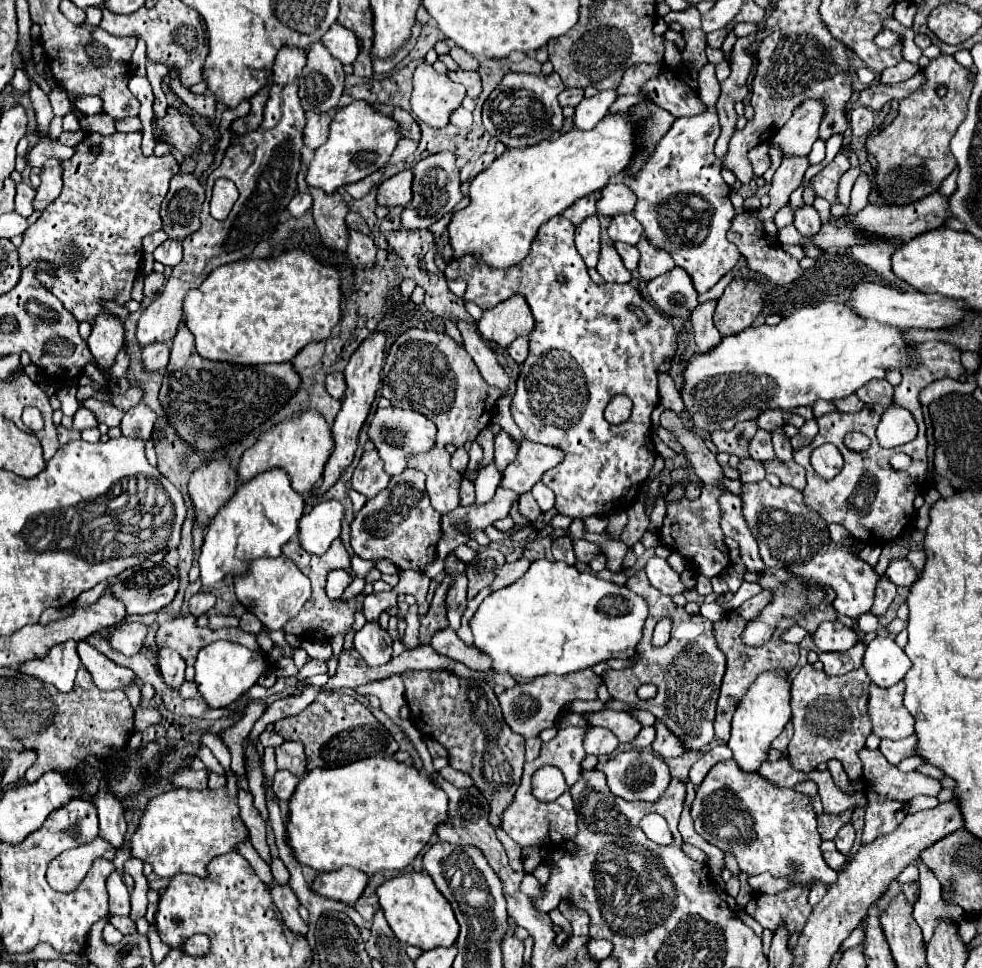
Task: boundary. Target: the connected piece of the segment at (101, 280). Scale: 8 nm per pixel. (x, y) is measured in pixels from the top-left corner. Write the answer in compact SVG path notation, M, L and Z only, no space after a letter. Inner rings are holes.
M99 133L89 135L81 145L75 147L75 155L71 159L63 161L63 191L61 191L61 195L43 211L43 215L29 227L29 231L23 233L23 243L19 247L21 267L27 267L35 259L47 259L49 263L53 263L53 267L57 267L57 277L49 277L45 273L37 273L37 275L39 275L41 283L45 283L45 287L49 287L49 291L53 291L53 295L65 305L65 309L75 315L77 321L95 323L95 317L101 311L107 311L105 307L101 307L103 299L111 299L111 301L115 301L119 305L125 305L131 299L131 287L133 287L133 281L135 281L135 277L139 273L139 263L141 263L141 257L143 257L141 239L145 235L155 233L155 231L159 231L163 227L161 225L161 217L159 217L159 209L161 209L163 197L167 195L169 181L171 181L171 177L175 173L179 173L179 165L177 165L173 155L167 155L167 157L145 157L141 153L141 133L113 133L113 135L107 135L107 137L103 137ZM93 147L99 147L99 153L93 153Z

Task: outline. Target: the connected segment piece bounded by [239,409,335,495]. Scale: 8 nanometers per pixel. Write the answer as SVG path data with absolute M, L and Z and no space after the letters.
M303 411L297 417L289 417L273 427L269 427L251 449L247 449L241 457L239 463L239 479L247 481L251 477L255 477L257 473L263 473L271 467L281 467L289 473L291 477L291 485L297 493L301 495L309 495L309 487L313 487L321 475L323 475L323 467L329 459L329 455L335 449L335 441L333 441L333 431L327 425L325 417L319 415L319 411Z

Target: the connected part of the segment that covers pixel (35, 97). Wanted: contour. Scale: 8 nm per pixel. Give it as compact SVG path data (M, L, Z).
M31 79L31 89L29 89L29 99L33 103L35 109L35 117L37 117L37 127L41 137L49 137L49 123L53 119L53 111L49 105L49 97L43 93L43 89Z

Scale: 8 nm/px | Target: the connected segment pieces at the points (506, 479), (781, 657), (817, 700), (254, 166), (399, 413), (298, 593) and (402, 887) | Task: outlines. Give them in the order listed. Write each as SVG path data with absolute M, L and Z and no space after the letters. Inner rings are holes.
M521 441L517 459L511 465L507 465L501 485L517 493L531 491L531 487L541 481L545 471L559 465L561 459L563 451L557 447L539 445L533 441Z
M823 585L823 587L827 589L825 601L823 601L814 612L801 615L797 617L797 619L781 619L773 634L773 639L767 641L767 643L761 645L761 647L747 647L747 645L741 641L741 631L743 631L743 627L745 627L747 623L753 621L753 619L771 603L773 593L771 593L769 589L763 589L759 595L747 599L739 609L729 611L719 623L715 623L715 639L717 639L717 643L719 643L719 649L721 649L721 651L725 653L725 657L727 657L727 673L725 673L725 677L723 677L721 695L719 695L719 701L717 701L717 715L715 715L715 737L717 737L717 739L723 739L723 741L729 739L733 711L737 709L739 699L745 695L745 691L749 689L749 685L755 681L755 677L757 677L761 671L765 671L765 669L777 669L777 667L781 667L781 669L785 669L785 671L791 671L791 669L797 665L797 661L799 661L799 647L797 647L797 645L789 645L789 643L783 643L783 641L779 639L781 631L792 627L793 624L798 624L809 633L813 633L817 630L821 621L833 621L837 619L837 612L834 607L831 607L833 600L836 598L836 593L833 591L833 587L829 587L829 585Z
M805 665L791 683L791 709L793 709L793 727L795 733L789 743L789 761L797 771L809 773L819 763L831 759L841 761L849 779L861 779L863 769L859 761L859 749L865 747L865 739L871 733L871 719L867 711L869 699L869 675L863 667L841 675L829 677L823 671L815 671L811 665Z
M283 47L273 61L273 87L265 103L265 117L257 131L235 137L227 147L227 153L221 165L207 177L205 193L207 201L201 209L201 229L189 235L183 241L183 259L173 267L173 275L167 279L163 293L153 299L153 303L141 313L137 323L137 341L141 347L153 341L169 341L175 337L177 327L183 319L183 299L187 291L199 287L213 269L245 259L251 255L255 245L263 239L269 239L277 227L279 213L289 205L297 191L295 177L301 167L301 149L303 145L303 127L305 113L299 103L297 87L299 75L305 67L307 49L303 47ZM225 177L235 183L239 189L239 199L235 201L227 219L217 221L209 215L209 199L215 179Z
M399 407L377 409L369 425L369 439L375 443L375 449L385 461L385 471L389 475L399 475L407 467L407 461L411 455L429 451L435 445L435 433L437 433L437 427L425 415L417 411L399 409Z
M285 555L261 557L249 565L249 571L235 581L235 595L241 605L245 605L257 619L269 629L281 629L289 619L293 619L305 601L311 597L311 583L297 569L297 565Z
M407 873L385 881L379 889L379 907L385 913L389 927L401 943L415 945L423 951L435 947L451 947L459 935L459 923L449 907L449 901L437 891L433 879L421 873Z

